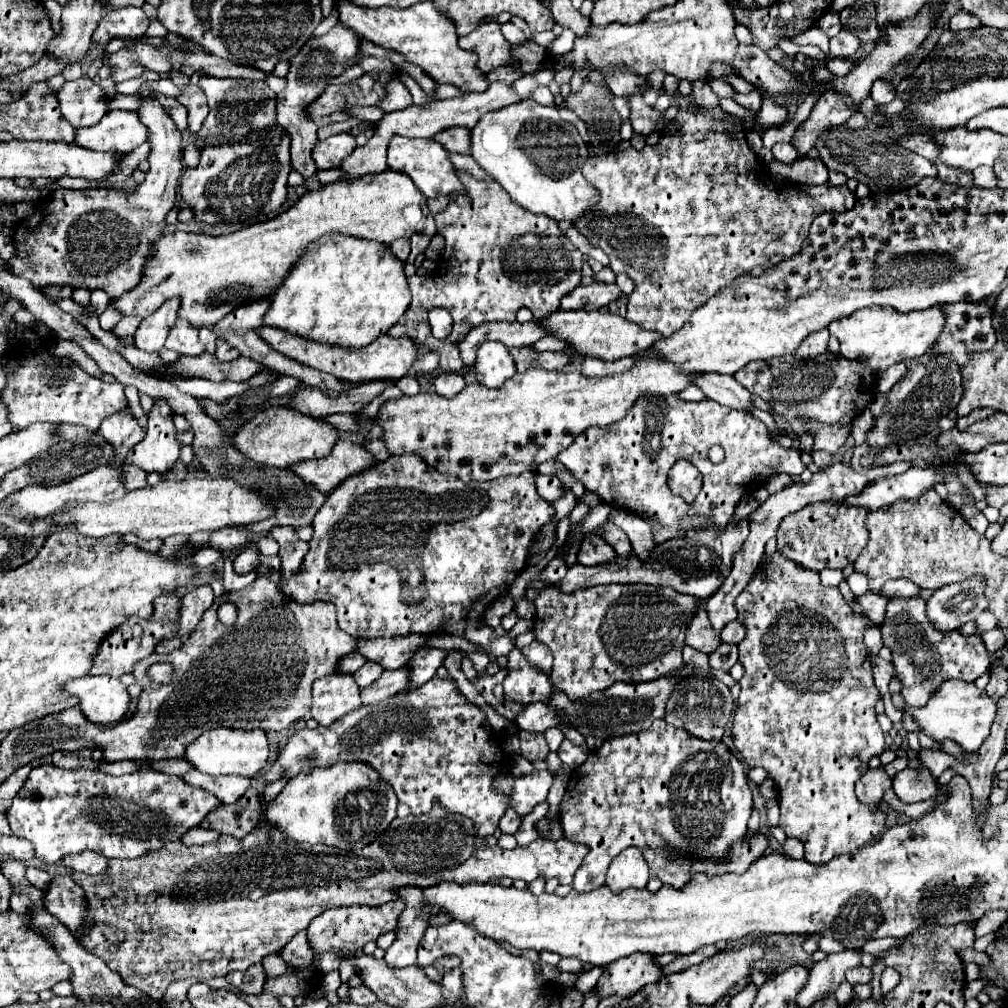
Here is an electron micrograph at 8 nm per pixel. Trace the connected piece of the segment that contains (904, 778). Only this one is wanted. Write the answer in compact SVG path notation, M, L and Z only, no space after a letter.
M919 763L917 767L907 767L893 777L893 791L903 803L925 801L937 793L937 779L923 763Z

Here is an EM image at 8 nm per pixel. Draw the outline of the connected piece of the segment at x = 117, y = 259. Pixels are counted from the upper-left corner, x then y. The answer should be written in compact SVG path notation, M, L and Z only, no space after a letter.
M143 101L141 109L137 111L145 127L149 129L149 165L147 177L133 193L125 193L115 188L87 189L87 191L75 191L75 189L55 189L47 203L37 205L35 213L27 219L23 219L13 233L15 243L15 257L7 263L7 269L11 273L29 279L37 289L47 285L69 285L69 287L85 287L89 291L103 289L111 291L111 299L121 297L123 293L131 291L147 265L147 255L153 249L153 243L161 239L165 229L165 217L175 205L177 185L179 177L183 173L183 149L181 149L181 133L175 127L173 119L165 113L165 109L157 101Z

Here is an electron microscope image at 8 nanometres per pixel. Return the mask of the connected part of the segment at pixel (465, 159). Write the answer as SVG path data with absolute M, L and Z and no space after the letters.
M449 153L449 159L451 159L451 163L453 163L453 167L455 167L455 169L463 169L463 171L471 173L471 175L473 175L473 177L477 177L477 179L487 179L487 177L483 175L483 171L479 171L479 165L477 165L469 155Z

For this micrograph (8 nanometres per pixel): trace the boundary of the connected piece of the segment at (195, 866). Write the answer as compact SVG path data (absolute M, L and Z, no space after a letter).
M435 809L431 815L421 817L397 817L395 823L375 839L375 843L351 853L335 847L309 847L307 843L295 843L293 839L279 835L279 831L271 831L271 827L255 829L245 839L221 835L215 845L167 843L163 851L153 851L143 859L123 859L123 863L111 859L109 869L103 875L91 877L85 873L73 873L85 889L91 919L91 931L79 939L79 943L87 951L99 953L127 985L139 987L159 1001L165 995L167 985L175 979L207 981L211 977L225 977L231 971L247 971L267 955L279 953L297 931L307 929L317 915L331 907L377 907L397 899L397 889L401 887L425 889L441 881L467 883L511 877L533 883L539 877L555 877L561 885L571 885L573 875L587 853L587 845L571 843L569 839L551 841L545 837L537 837L529 845L511 851L497 845L489 847L485 839L479 839L469 819L443 809Z

